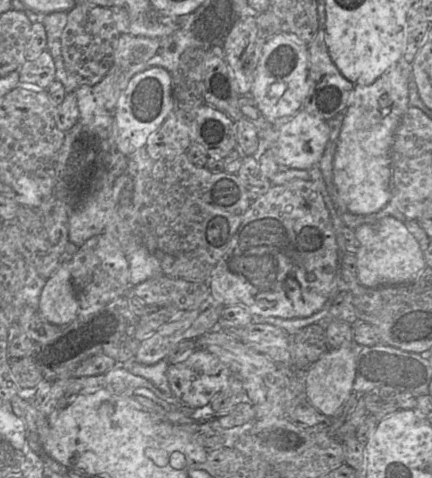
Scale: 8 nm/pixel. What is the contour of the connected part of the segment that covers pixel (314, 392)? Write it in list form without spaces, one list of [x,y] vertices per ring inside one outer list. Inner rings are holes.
[[[358,344],[352,347],[329,349],[306,369],[304,395],[310,403],[328,417],[334,416],[353,393]]]

